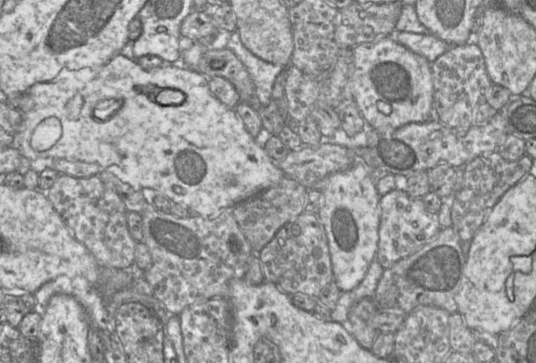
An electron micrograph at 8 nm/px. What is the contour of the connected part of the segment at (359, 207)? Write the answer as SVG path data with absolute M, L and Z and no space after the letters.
M356 161L350 168L330 174L321 190L322 205L317 216L327 235L334 282L341 292L356 288L376 258L381 209L372 169L364 161Z

